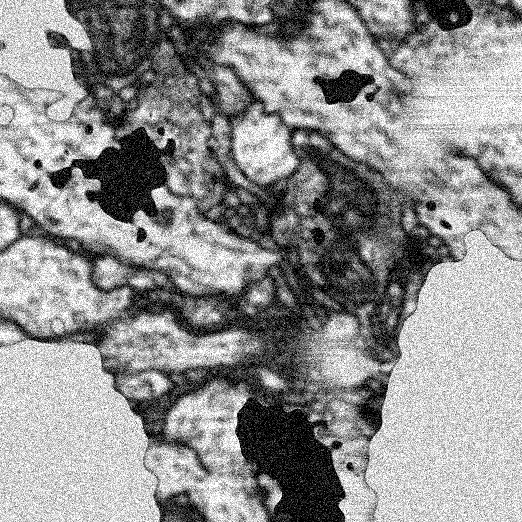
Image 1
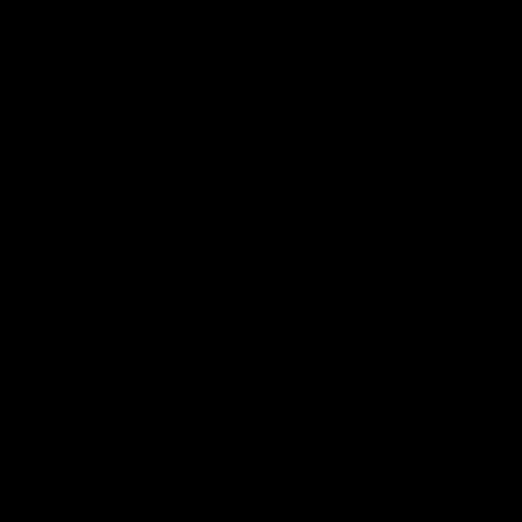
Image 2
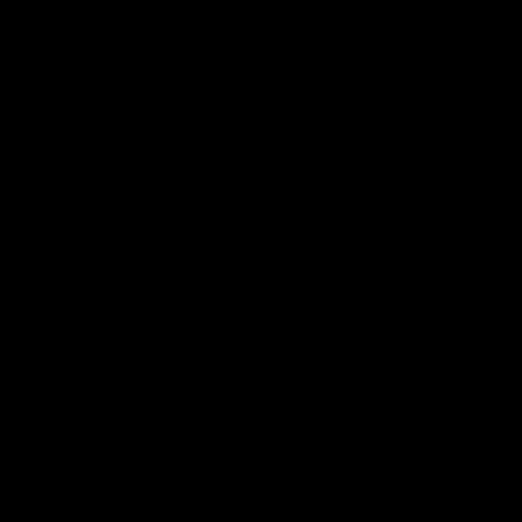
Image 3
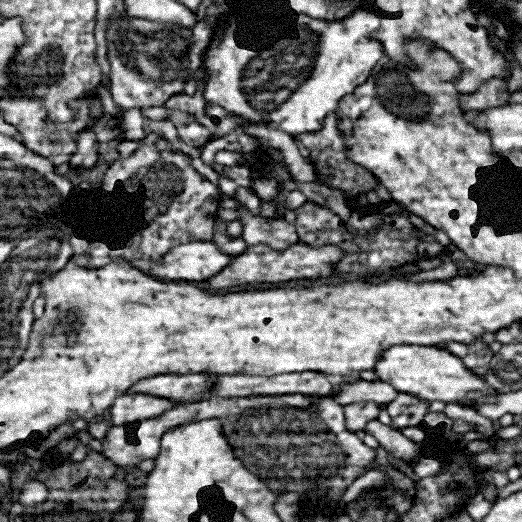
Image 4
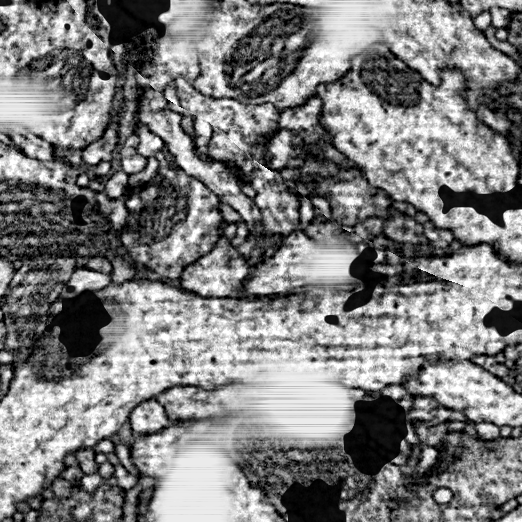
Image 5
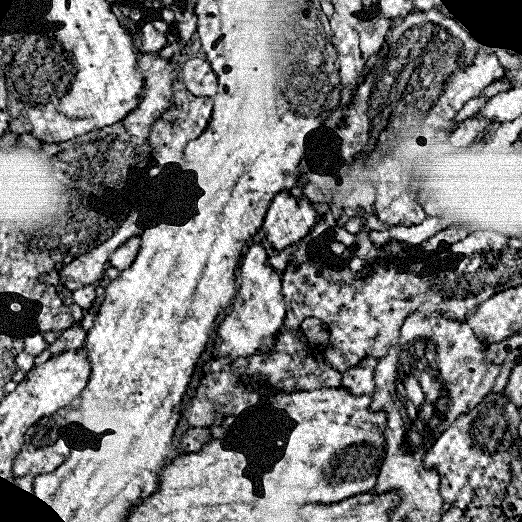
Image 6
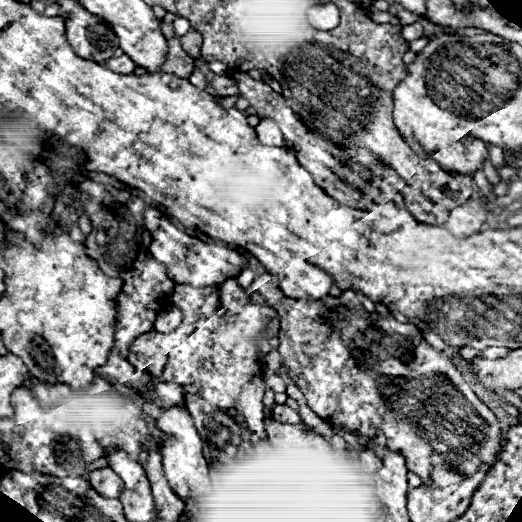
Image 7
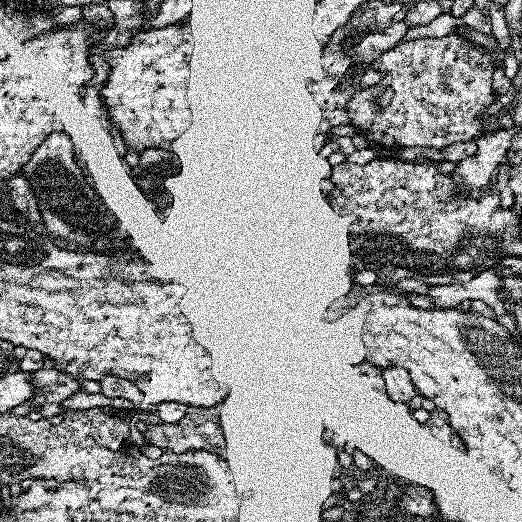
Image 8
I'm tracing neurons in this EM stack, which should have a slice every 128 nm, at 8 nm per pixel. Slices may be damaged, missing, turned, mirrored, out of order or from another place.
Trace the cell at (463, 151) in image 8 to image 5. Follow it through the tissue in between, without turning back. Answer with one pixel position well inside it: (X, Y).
(36, 148)

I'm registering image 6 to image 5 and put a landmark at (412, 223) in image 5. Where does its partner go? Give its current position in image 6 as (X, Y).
(201, 419)

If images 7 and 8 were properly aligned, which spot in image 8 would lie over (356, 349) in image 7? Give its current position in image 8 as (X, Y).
(388, 231)

